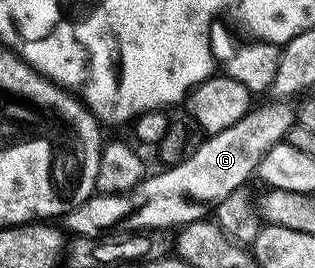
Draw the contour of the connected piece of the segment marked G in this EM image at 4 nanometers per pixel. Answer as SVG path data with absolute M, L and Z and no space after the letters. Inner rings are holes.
M285 101L258 106L231 128L207 135L186 160L160 168L157 174L149 173L134 188L121 194L93 194L78 204L78 208L63 215L63 229L77 238L99 240L113 232L168 232L168 229L207 219L210 214L207 202L217 204L237 193L239 186L256 174L262 156L266 156L274 144L287 139L293 124L293 107L288 107Z

